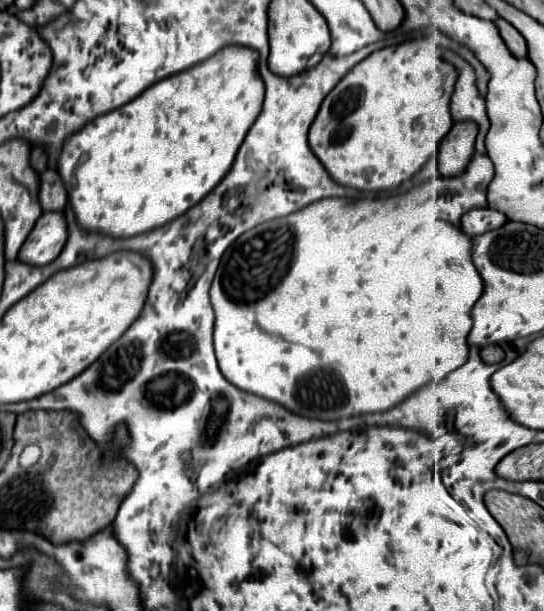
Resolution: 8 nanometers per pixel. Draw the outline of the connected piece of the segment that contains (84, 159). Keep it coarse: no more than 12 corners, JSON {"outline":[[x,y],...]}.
{"outline":[[227,45],[99,115],[59,173],[87,231],[197,205],[263,105]]}

